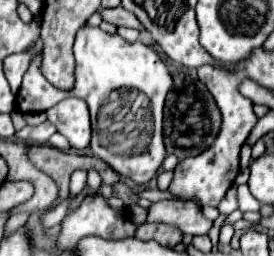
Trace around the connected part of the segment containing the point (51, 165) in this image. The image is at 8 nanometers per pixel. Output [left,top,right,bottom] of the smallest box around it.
[28,144,120,210]

